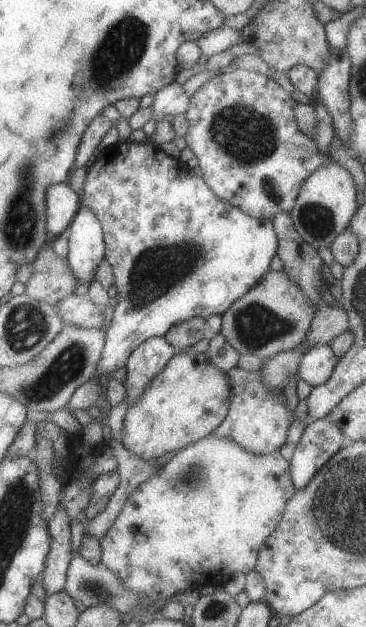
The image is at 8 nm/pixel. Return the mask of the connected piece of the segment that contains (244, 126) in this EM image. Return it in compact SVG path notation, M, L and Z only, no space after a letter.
M245 69L211 77L190 98L185 114L189 126L184 138L198 158L204 181L221 200L257 220L268 221L279 212L289 213L311 173L332 162L331 156L322 153L318 144L300 129L295 118L296 104L275 79Z

